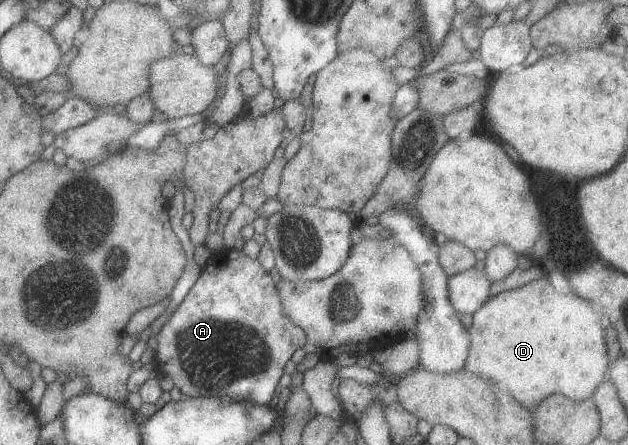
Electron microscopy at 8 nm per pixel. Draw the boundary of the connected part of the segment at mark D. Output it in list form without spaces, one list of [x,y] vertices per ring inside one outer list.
[[[548,277],[533,280],[522,288],[501,292],[474,315],[474,322],[469,327],[473,340],[472,352],[466,368],[507,387],[534,413],[551,395],[563,394],[574,400],[589,399],[609,369],[605,331],[593,306],[578,294],[558,291]]]

